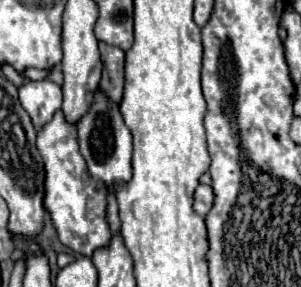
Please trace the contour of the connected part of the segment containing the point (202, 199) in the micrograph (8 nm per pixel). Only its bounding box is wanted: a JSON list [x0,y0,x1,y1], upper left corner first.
[194,186,214,216]

